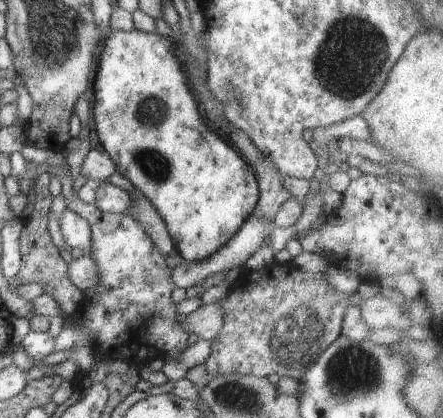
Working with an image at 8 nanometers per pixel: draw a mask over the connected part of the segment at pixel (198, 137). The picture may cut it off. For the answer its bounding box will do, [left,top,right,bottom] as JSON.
[92,28,259,263]

